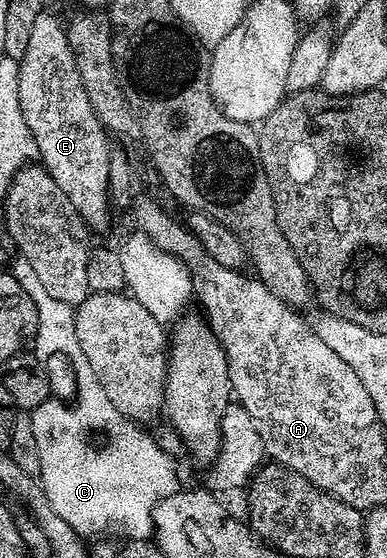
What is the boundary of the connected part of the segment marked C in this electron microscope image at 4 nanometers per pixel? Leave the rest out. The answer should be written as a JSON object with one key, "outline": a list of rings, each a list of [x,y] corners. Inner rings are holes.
{"outline":[[[78,345],[71,347],[67,357],[73,363],[76,375],[76,393],[73,398],[73,409],[64,400],[50,397],[30,410],[29,422],[34,432],[35,443],[39,452],[40,471],[38,473],[39,483],[48,497],[51,507],[55,513],[68,526],[83,537],[88,537],[111,525],[118,524],[127,534],[130,540],[150,540],[153,534],[152,511],[156,505],[178,488],[174,463],[166,453],[95,453],[93,448],[97,445],[91,440],[90,435],[97,433],[97,426],[100,423],[105,425],[105,417],[101,417],[101,409],[107,409],[112,405],[107,391],[100,386],[87,355]]]}

